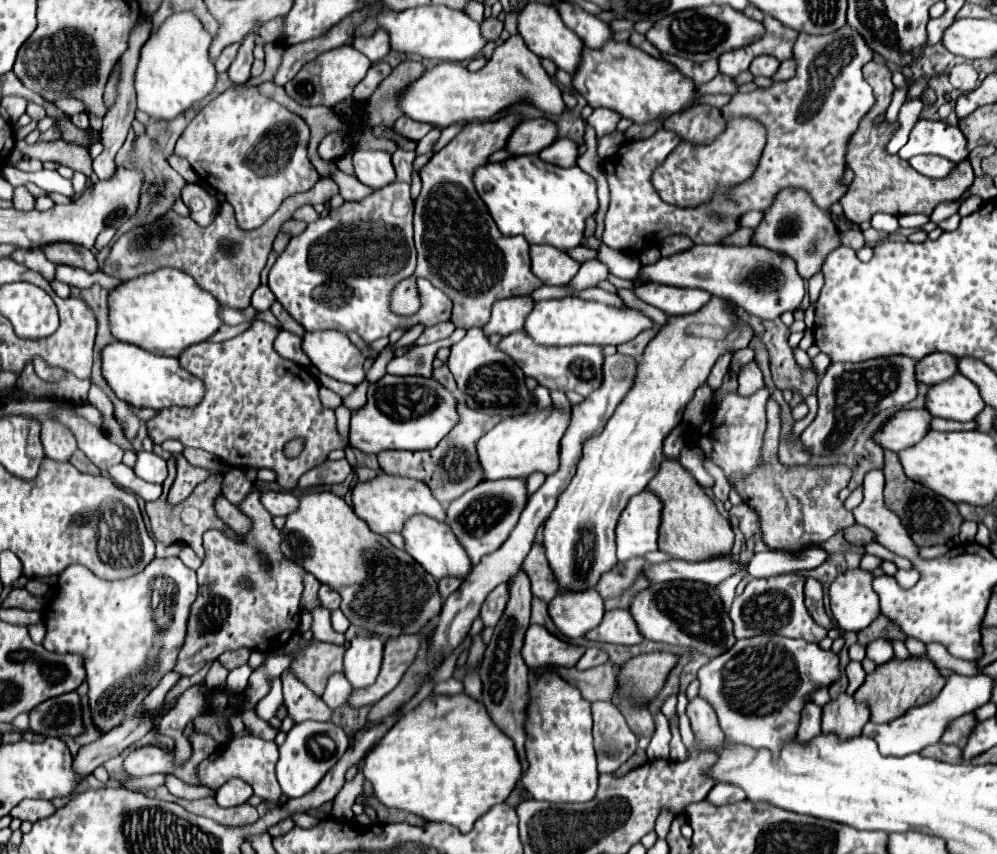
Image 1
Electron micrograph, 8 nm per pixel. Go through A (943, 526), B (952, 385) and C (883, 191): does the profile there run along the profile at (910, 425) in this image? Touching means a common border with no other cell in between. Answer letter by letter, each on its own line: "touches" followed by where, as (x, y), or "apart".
A: touches (891, 450)
B: touches (929, 411)
C: apart

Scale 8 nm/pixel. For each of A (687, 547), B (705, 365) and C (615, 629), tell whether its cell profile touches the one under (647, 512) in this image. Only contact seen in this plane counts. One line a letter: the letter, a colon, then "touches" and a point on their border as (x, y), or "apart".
A: touches (660, 513)
B: touches (618, 520)
C: apart

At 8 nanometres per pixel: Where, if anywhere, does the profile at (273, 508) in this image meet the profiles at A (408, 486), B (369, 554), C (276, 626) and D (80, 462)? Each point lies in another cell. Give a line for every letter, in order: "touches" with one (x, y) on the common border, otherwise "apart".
A: apart
B: touches (296, 508)
C: touches (263, 505)
D: apart

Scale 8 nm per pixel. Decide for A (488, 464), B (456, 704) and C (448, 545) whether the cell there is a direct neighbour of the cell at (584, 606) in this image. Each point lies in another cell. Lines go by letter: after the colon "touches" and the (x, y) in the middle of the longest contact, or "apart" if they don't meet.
A: apart
B: apart
C: apart

